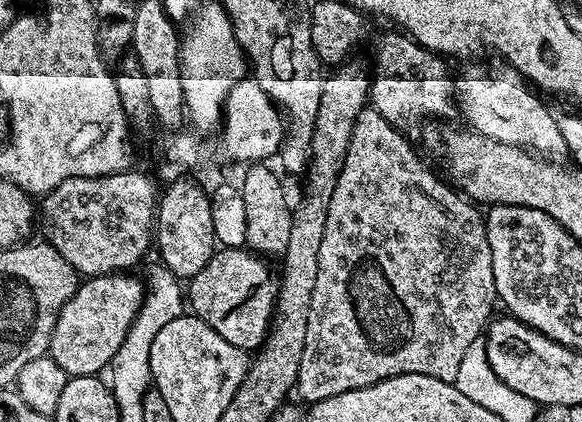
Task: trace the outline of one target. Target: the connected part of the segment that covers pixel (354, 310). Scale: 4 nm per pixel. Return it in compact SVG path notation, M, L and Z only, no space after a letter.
M365 108L354 124L354 132L350 136L350 148L346 152L346 164L342 164L338 184L334 184L334 192L330 196L322 248L318 248L318 280L314 280L314 292L310 296L306 344L302 348L302 364L296 374L294 387L295 393L297 395L300 393L305 398L305 403L321 402L342 392L373 386L399 374L425 374L443 382L455 383L458 368L462 368L462 356L466 356L470 347L477 345L478 339L485 333L493 317L492 305L497 305L498 299L485 215L479 214L476 211L479 209L469 199L457 193L447 181L439 182L420 163L419 156L412 151L411 144L404 137L401 131L391 126L380 113L371 108Z

